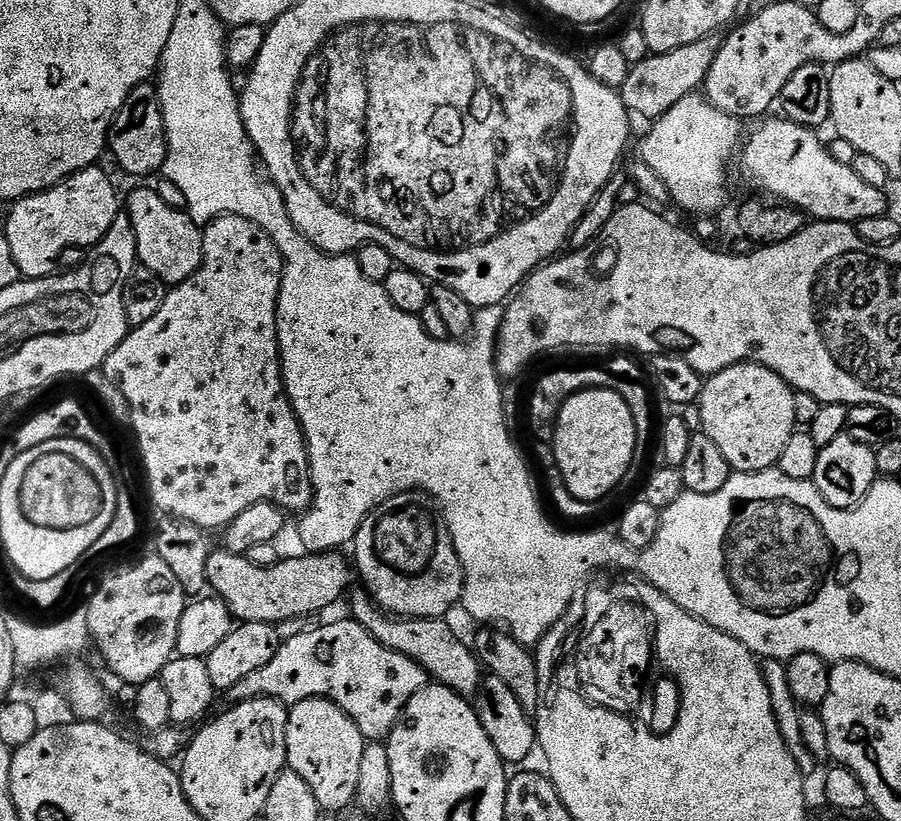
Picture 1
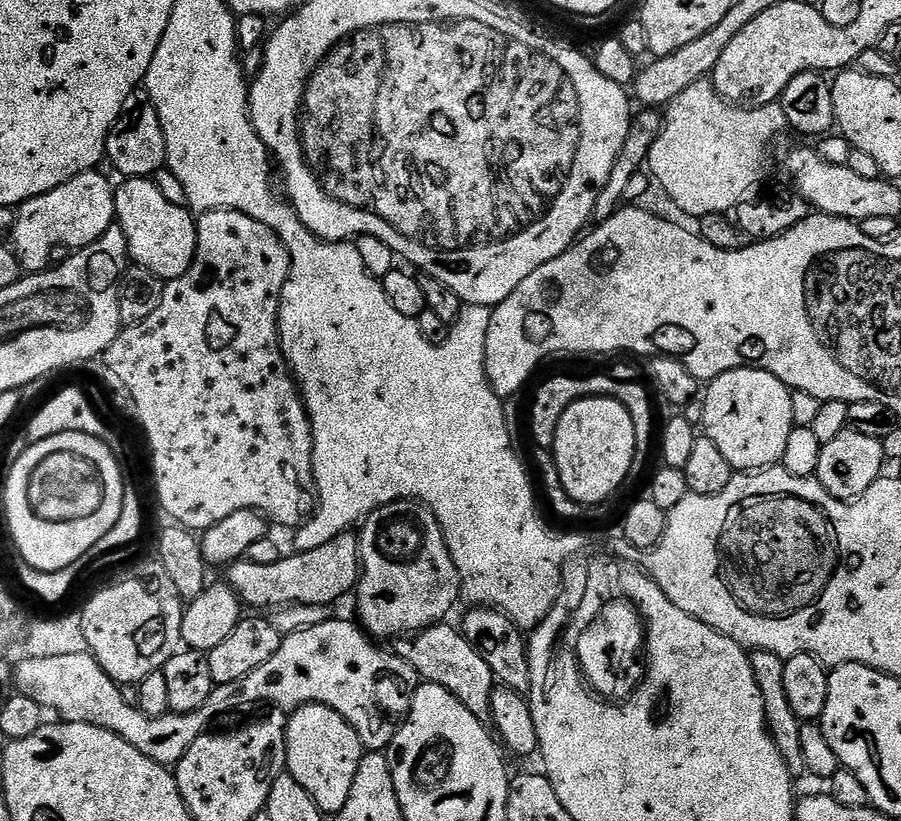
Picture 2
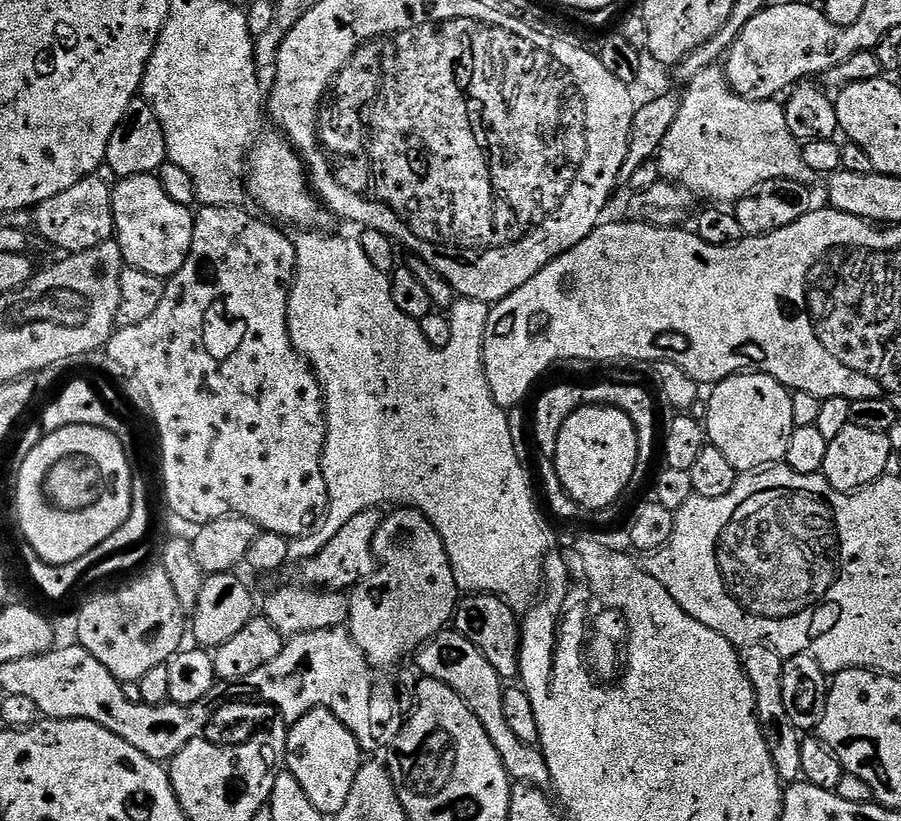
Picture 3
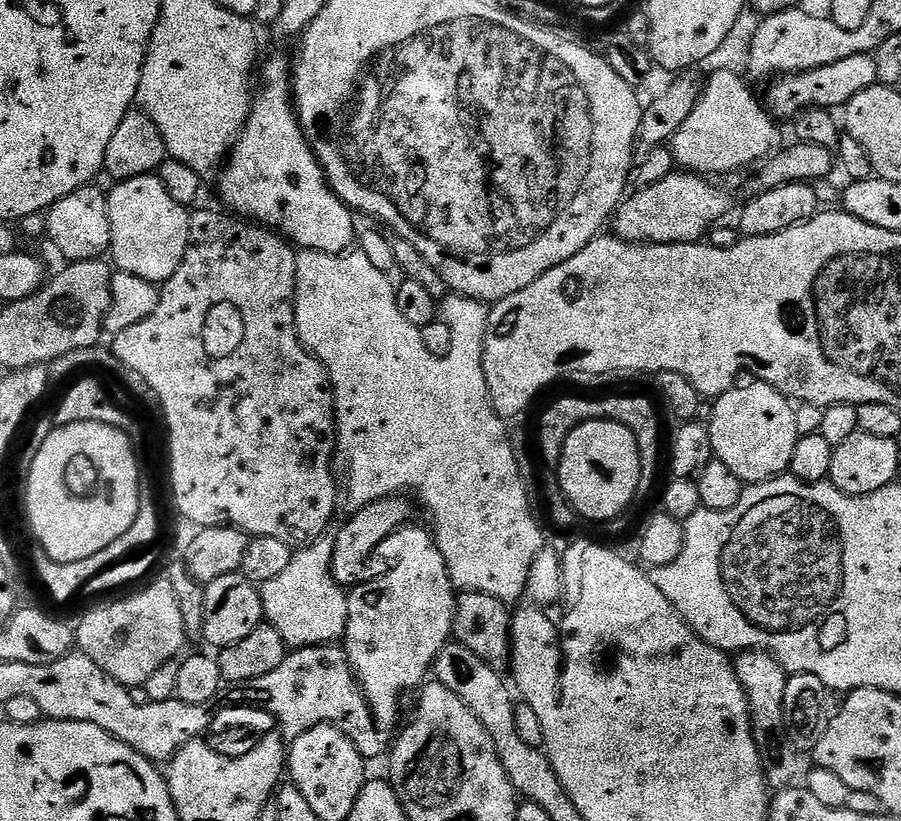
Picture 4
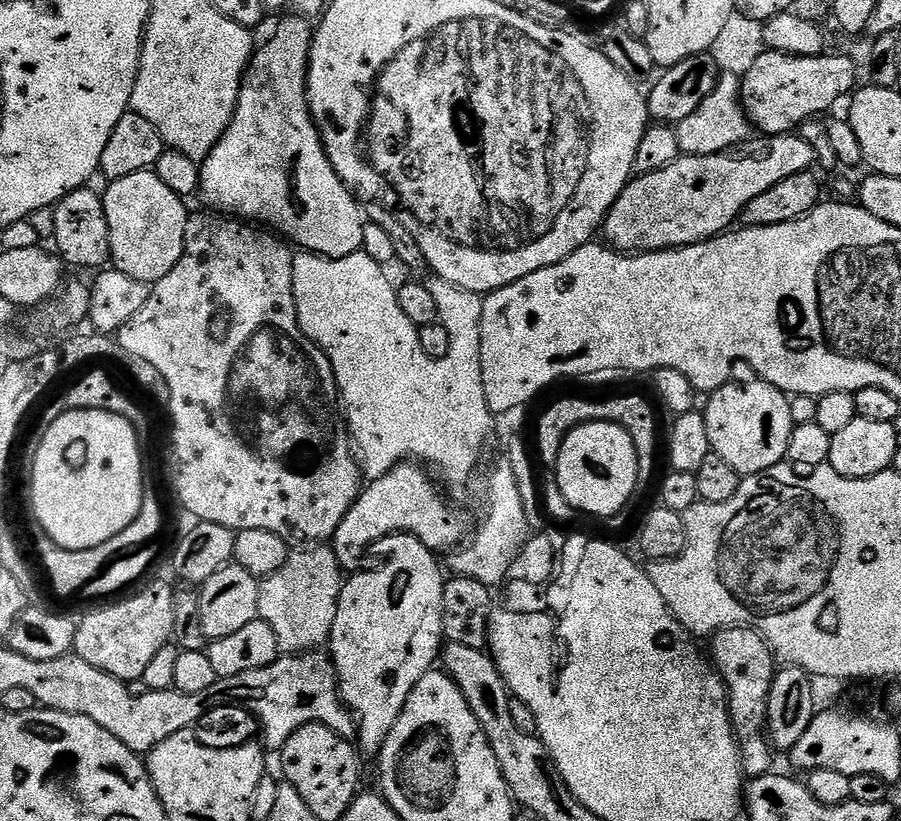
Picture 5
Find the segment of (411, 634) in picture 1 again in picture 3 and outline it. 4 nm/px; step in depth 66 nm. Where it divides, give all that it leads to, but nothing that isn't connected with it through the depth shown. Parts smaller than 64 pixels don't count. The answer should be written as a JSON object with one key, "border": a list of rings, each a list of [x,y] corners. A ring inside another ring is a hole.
{"border":[[[445,630],[438,636],[420,645],[415,653],[414,661],[424,671],[425,677],[442,682],[470,706],[470,710],[482,722],[482,730],[490,734],[490,742],[494,742],[494,750],[498,750],[498,758],[502,758],[502,766],[513,781],[533,784],[535,788],[547,789],[551,785],[550,770],[546,766],[546,758],[539,747],[522,742],[502,714],[502,698],[505,681],[501,680],[498,670],[486,662],[484,653],[466,638],[462,638],[455,630]]]}

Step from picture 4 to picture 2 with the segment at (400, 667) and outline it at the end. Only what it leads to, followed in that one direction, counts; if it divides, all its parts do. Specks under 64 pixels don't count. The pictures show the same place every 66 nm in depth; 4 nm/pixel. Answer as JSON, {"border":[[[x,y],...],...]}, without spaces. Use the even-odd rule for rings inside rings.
{"border":[[[399,500],[370,513],[358,532],[358,564],[362,569],[354,588],[356,608],[360,611],[358,620],[369,637],[377,641],[391,641],[441,623],[456,600],[461,599],[460,575],[454,566],[454,558],[450,558],[442,526],[428,505],[421,504],[419,500]]]}

